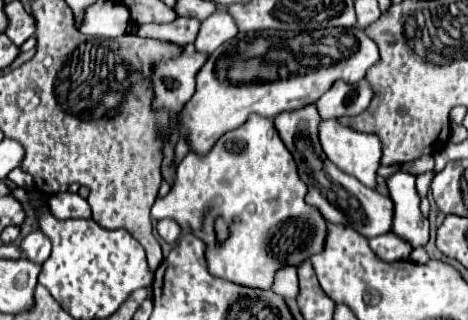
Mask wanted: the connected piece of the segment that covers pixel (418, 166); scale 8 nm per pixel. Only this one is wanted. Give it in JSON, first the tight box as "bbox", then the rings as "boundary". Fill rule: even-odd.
{"bbox":[403,155,435,175],"boundary":[[[425,155],[425,157],[417,159],[417,161],[411,161],[411,163],[403,165],[403,171],[409,171],[409,173],[417,173],[417,175],[419,175],[419,173],[433,171],[433,167],[435,167],[433,157],[431,157],[431,155]]]}

